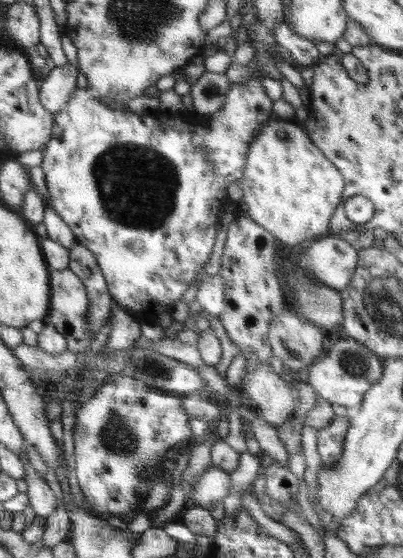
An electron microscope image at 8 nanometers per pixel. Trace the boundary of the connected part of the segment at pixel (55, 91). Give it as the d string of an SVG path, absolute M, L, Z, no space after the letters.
M63 65L51 70L50 75L40 81L38 91L43 107L55 117L64 112L74 96L77 87L77 69L73 65Z

